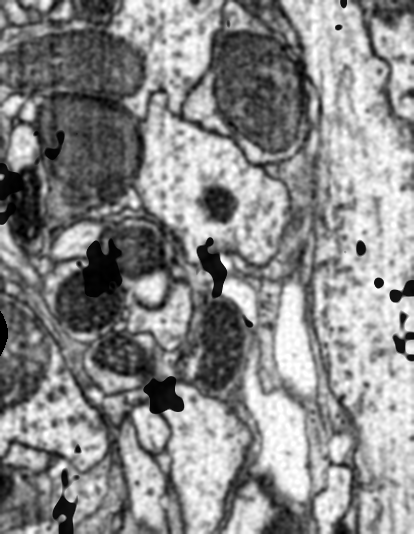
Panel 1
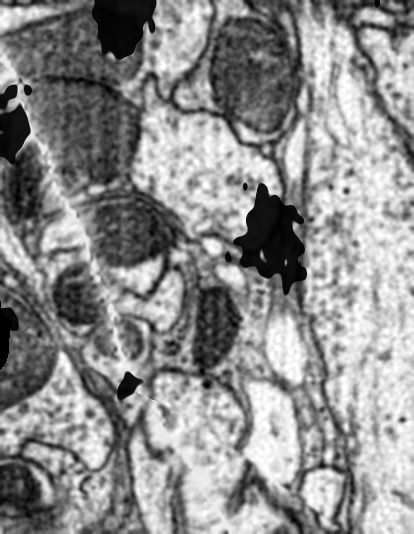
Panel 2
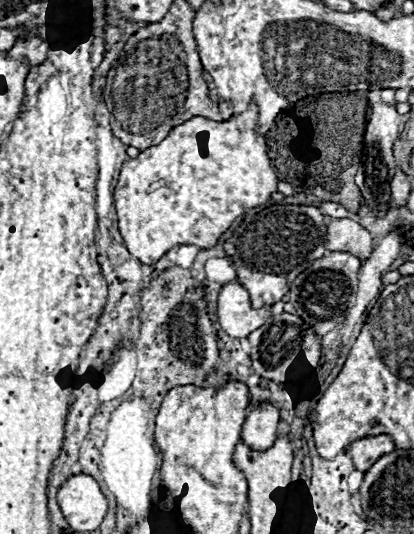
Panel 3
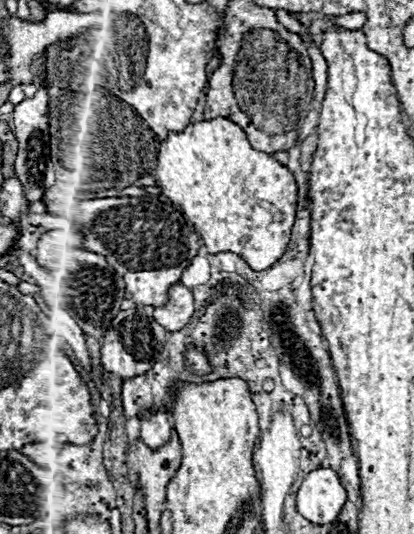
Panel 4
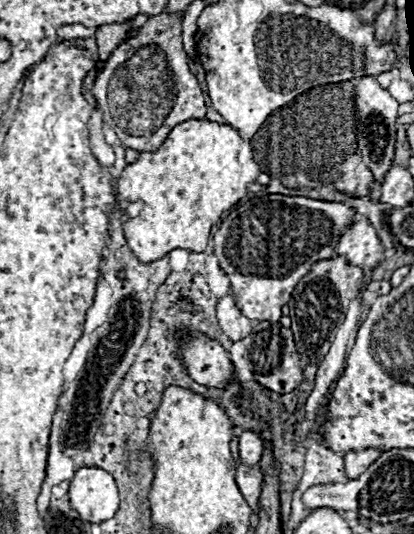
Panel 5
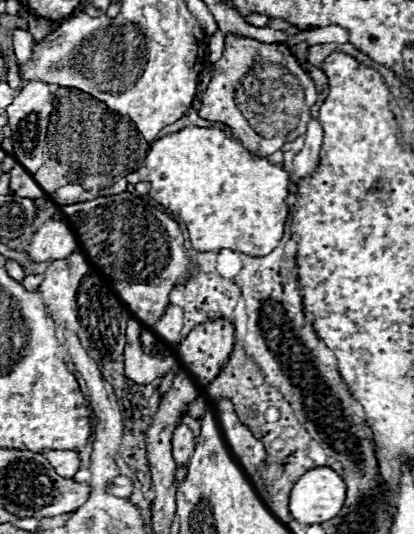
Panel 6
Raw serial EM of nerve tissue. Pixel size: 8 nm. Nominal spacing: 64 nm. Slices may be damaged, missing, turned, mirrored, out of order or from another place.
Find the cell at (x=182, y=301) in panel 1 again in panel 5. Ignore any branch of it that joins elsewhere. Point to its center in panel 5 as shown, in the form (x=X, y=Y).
(x=233, y=324)

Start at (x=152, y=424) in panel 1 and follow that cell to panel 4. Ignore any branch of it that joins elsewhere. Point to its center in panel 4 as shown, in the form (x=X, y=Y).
(x=156, y=430)

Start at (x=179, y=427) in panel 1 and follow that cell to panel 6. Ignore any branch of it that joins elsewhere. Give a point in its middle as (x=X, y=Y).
(x=231, y=498)

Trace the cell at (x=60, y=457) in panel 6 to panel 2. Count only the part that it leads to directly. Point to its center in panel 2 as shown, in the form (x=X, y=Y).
(x=48, y=458)

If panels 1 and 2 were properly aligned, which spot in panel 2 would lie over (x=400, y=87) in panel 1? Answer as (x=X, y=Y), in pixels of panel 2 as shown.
(x=392, y=91)

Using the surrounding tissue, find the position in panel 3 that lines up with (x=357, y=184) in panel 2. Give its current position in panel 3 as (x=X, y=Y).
(x=48, y=187)

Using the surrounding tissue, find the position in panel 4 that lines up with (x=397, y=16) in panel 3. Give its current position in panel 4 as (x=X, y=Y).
(x=24, y=14)

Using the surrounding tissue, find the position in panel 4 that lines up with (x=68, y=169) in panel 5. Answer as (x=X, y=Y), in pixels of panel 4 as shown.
(x=343, y=165)

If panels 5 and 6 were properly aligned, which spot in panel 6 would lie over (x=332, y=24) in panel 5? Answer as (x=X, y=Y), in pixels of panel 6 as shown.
(x=70, y=33)

